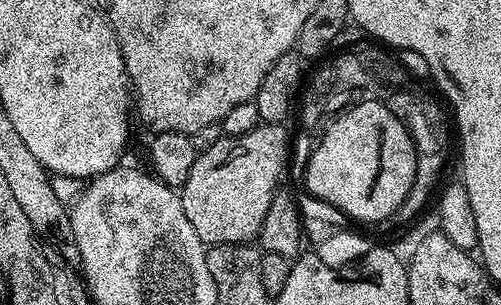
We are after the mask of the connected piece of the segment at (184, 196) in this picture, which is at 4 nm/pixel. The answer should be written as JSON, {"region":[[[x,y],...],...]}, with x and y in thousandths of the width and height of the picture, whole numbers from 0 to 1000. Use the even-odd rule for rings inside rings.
{"region":[[[567,407],[509,416],[509,430],[493,430],[493,443],[475,449],[443,446],[437,469],[425,472],[421,495],[393,505],[389,548],[381,548],[381,574],[373,574],[373,600],[357,630],[365,692],[373,692],[373,721],[389,744],[389,770],[411,810],[427,803],[487,803],[503,793],[525,744],[525,718],[533,705],[533,679],[541,679],[541,652],[555,630],[561,577],[573,567],[579,534],[581,436],[569,426]]]}

